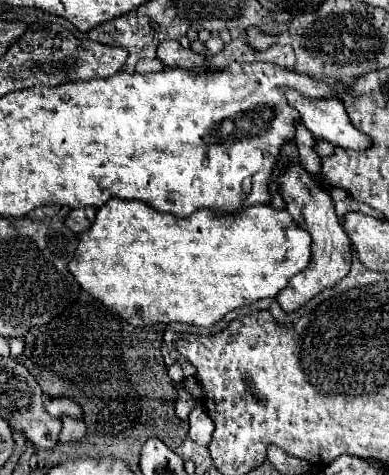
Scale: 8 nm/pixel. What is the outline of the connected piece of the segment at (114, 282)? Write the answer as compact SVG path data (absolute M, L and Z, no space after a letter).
M111 200L105 206L101 206L97 210L97 218L91 224L91 228L83 234L79 234L77 240L77 250L73 260L67 264L67 270L75 276L75 280L79 282L81 290L85 290L87 294L91 294L95 300L103 302L107 308L115 310L123 320L127 320L131 326L147 326L147 324L193 324L193 326L201 326L201 328L211 328L215 326L227 312L241 308L241 306L249 306L255 300L261 298L275 298L277 292L281 288L287 286L289 278L299 274L301 270L305 270L305 266L309 264L311 258L311 236L301 230L299 226L295 226L291 214L287 214L287 210L273 210L269 204L258 204L251 206L235 214L215 214L215 210L197 210L195 214L187 216L187 218L179 218L175 214L159 214L157 210L151 210L147 204L143 202L123 202L123 200Z

